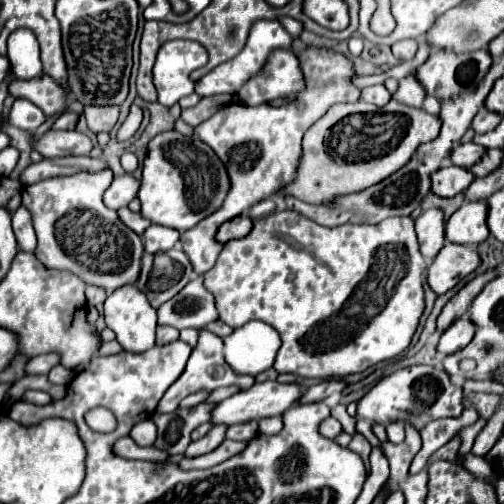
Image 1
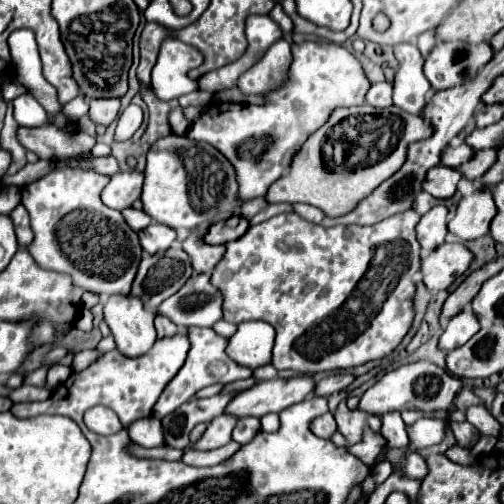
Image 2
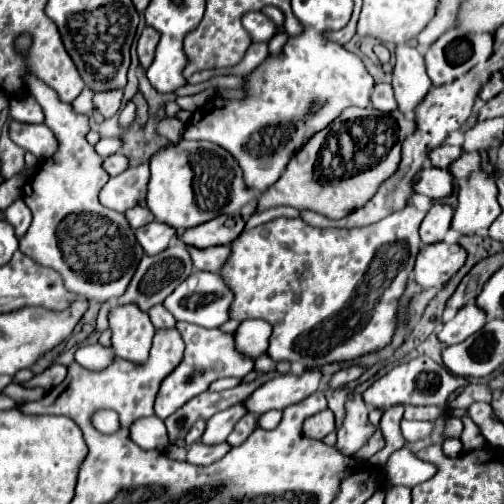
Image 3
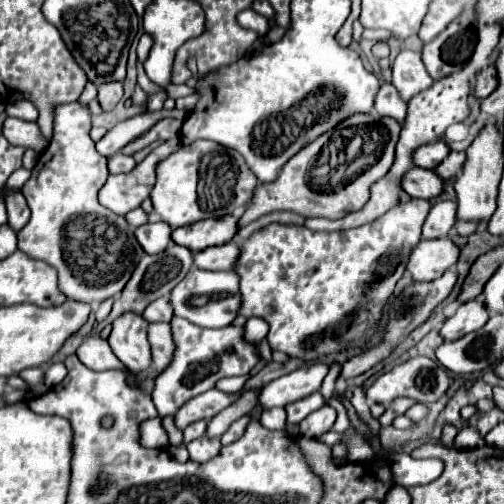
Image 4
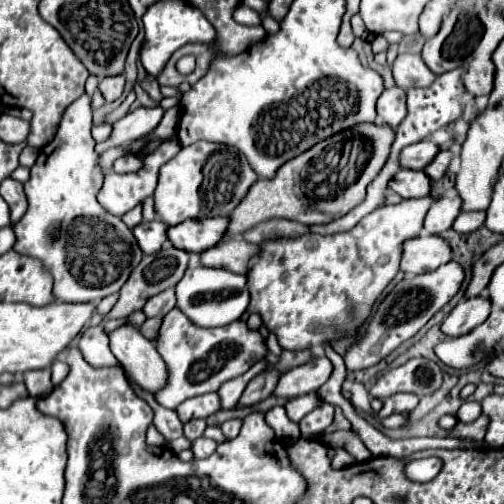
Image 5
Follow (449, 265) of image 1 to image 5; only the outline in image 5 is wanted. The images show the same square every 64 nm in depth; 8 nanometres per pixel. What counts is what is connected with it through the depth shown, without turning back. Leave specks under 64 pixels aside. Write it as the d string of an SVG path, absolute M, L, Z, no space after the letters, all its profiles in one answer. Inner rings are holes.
M422 234L404 244L404 254L400 262L400 270L408 276L418 276L424 272L432 272L452 260L452 248L440 236Z

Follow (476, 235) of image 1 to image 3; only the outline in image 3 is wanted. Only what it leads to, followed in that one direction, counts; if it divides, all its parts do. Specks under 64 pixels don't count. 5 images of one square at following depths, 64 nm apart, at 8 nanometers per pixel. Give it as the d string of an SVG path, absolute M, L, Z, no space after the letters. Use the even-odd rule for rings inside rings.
M490 164L468 178L468 184L458 190L458 206L454 210L452 228L462 236L474 236L480 230L488 230L500 214L496 202L496 178Z

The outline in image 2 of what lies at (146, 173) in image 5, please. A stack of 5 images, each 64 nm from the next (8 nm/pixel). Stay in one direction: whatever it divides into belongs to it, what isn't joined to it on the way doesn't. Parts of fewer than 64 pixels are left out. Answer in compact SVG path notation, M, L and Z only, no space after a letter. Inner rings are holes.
M136 170L114 174L108 186L102 190L102 202L114 210L124 210L132 206L132 202L140 198L142 180L144 176Z

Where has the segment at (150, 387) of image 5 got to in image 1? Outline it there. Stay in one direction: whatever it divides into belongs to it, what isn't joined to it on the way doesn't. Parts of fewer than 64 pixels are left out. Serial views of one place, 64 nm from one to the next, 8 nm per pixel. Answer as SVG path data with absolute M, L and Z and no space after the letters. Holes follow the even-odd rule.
M124 286L112 292L104 302L104 318L106 326L114 330L116 340L122 344L126 352L144 352L154 346L156 334L156 310L148 304L148 298L134 286Z

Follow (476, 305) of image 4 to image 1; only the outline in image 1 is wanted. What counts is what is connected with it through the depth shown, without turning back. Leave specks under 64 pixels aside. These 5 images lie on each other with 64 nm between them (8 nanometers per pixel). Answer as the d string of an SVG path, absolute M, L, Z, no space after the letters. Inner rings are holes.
M464 316L460 320L456 320L448 332L444 332L440 336L438 342L438 354L448 356L452 352L458 352L460 348L466 348L470 344L470 340L474 338L474 324Z

